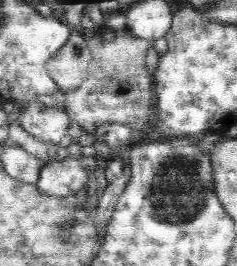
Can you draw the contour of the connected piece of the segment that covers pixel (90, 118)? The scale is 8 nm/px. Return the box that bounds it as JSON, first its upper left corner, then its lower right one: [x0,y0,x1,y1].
[60,28,154,138]

